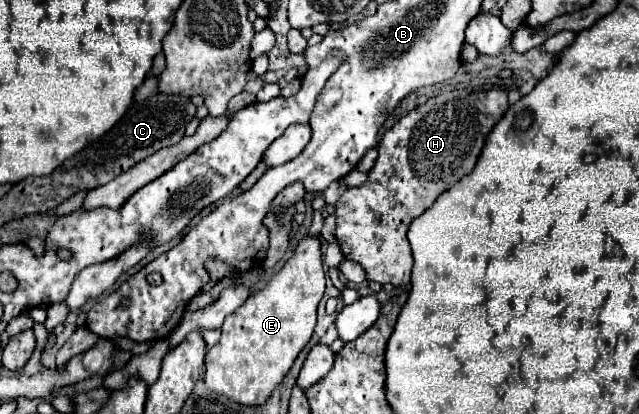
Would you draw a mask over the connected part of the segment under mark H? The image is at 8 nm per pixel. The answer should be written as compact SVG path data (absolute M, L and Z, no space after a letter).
M452 90L432 96L416 110L402 116L382 136L378 144L378 158L374 168L368 172L368 180L362 186L348 188L342 194L342 198L336 202L336 240L340 244L340 250L348 260L354 260L364 268L368 280L376 280L380 284L390 282L394 286L410 284L412 252L406 238L410 222L416 216L420 216L424 210L428 210L442 192L446 192L462 176L472 172L488 132L506 114L506 110L508 110L508 96L504 90L488 90L488 92Z

